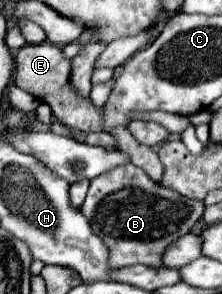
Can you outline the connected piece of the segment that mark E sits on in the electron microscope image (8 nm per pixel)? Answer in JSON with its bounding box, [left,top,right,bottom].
[16,43,104,131]

